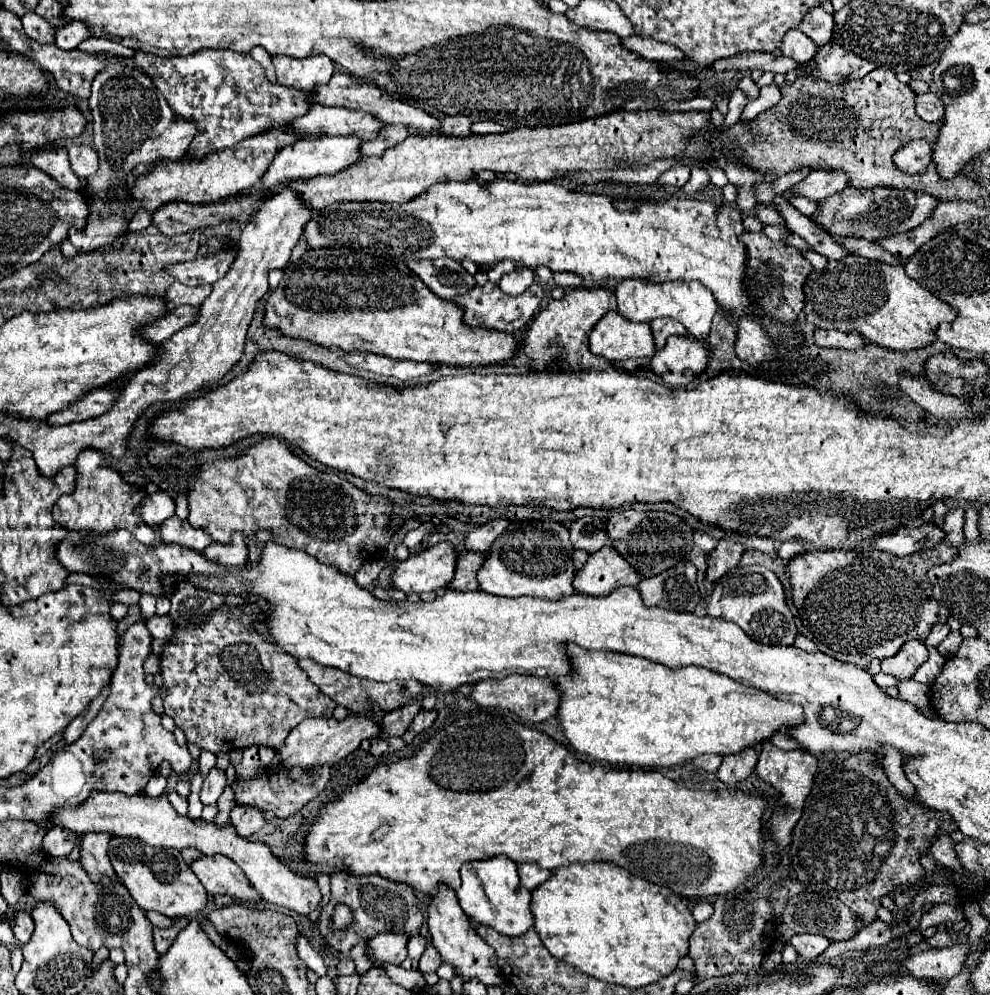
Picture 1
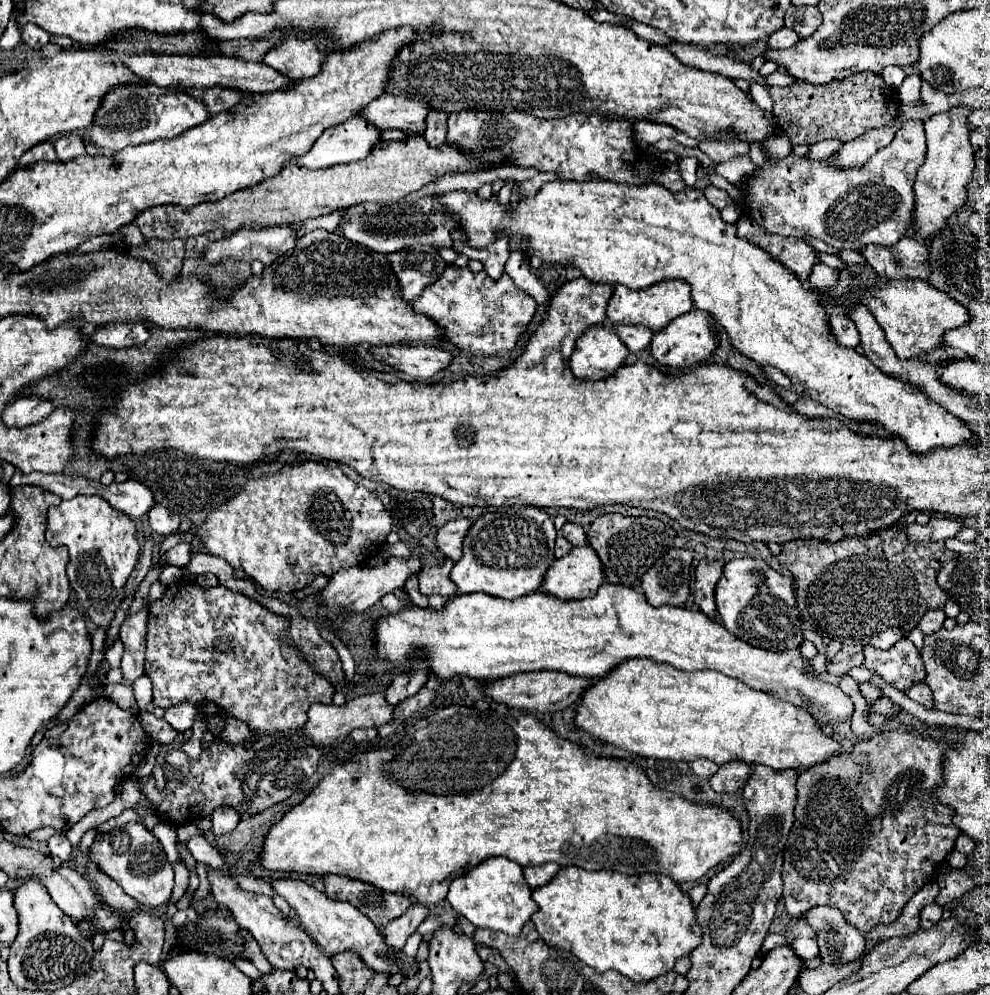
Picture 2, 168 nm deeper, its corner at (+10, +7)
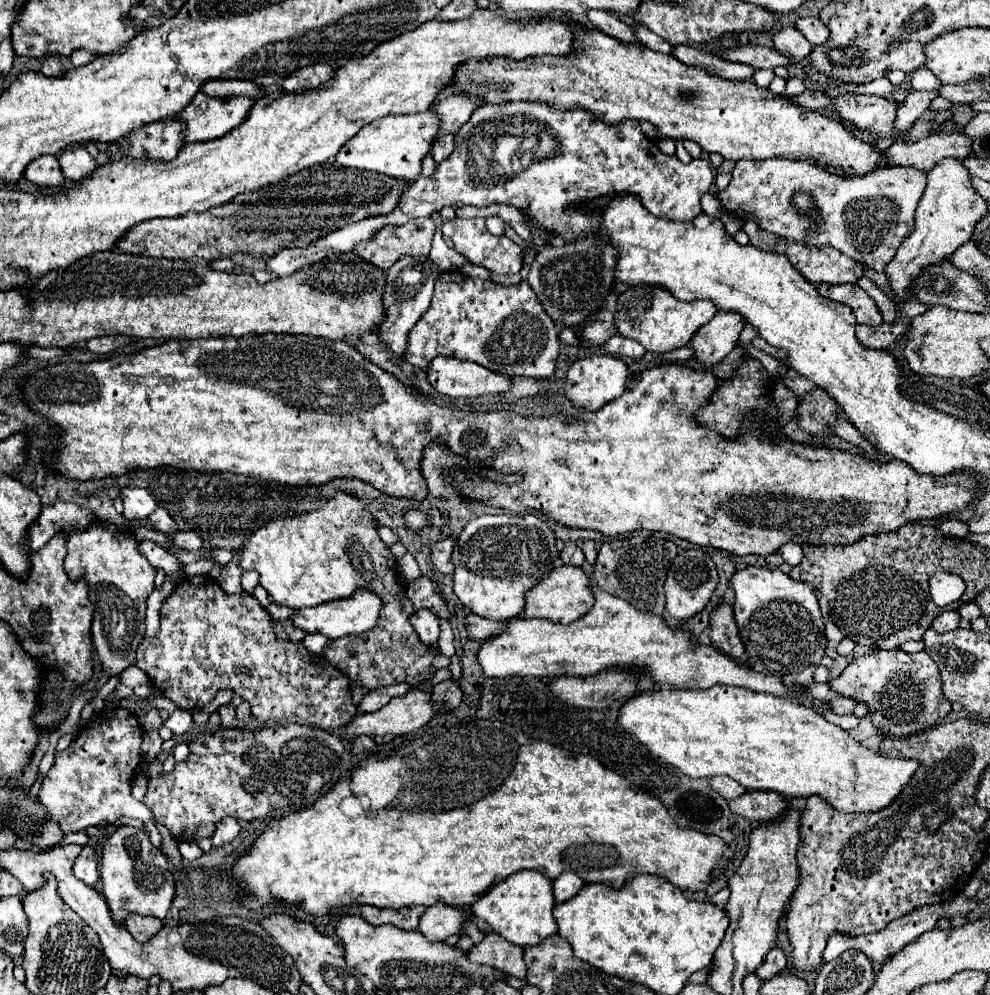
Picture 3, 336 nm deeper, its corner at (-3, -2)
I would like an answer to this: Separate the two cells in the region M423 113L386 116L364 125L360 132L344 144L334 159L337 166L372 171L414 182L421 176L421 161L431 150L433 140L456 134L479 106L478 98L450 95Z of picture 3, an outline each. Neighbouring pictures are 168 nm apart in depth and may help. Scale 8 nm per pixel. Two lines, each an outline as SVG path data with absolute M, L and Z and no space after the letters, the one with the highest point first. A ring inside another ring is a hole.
M457 94L450 95L437 104L432 108L439 118L439 134L435 140L444 135L458 133L479 106L478 98Z
M433 109L423 113L407 115L386 116L364 125L360 132L344 144L334 159L337 166L356 168L359 170L372 171L384 174L384 176L395 177L397 180L414 182L421 176L421 161L431 150L433 140L439 134L439 118Z

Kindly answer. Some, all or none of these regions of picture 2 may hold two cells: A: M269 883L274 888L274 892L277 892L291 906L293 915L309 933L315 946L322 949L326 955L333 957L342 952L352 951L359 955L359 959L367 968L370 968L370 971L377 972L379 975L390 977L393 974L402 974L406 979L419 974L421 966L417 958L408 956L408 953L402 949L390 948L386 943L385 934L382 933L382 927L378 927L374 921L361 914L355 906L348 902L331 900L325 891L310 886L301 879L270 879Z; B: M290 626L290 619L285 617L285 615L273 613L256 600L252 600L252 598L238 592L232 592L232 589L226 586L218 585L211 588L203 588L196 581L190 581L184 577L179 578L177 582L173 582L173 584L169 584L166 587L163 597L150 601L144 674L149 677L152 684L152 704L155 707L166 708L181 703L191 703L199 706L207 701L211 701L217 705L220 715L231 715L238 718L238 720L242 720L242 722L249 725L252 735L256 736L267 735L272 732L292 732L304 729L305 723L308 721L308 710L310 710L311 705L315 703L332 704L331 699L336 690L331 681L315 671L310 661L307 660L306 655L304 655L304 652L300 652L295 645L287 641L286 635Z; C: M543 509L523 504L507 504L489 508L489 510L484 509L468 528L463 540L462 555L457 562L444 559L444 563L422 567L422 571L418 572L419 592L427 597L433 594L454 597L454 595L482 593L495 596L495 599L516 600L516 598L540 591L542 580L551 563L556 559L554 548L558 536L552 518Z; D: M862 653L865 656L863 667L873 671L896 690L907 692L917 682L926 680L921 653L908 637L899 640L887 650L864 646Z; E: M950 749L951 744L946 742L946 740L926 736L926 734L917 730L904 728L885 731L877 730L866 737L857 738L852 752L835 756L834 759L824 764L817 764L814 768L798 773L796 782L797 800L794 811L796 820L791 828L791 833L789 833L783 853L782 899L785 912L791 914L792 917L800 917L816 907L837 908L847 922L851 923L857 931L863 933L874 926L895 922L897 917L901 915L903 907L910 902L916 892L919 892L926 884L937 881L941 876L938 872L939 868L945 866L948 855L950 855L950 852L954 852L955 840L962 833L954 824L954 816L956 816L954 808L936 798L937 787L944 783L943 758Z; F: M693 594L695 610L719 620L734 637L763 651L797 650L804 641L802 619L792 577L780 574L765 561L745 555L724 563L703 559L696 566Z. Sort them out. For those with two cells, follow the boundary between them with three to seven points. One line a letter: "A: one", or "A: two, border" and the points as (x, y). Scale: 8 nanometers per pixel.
A: one
B: one
C: two, border (454, 562), (449, 569), (447, 577), (455, 586), (456, 594)
D: one
E: one
F: two, border (724, 563), (722, 574), (714, 587), (714, 602), (718, 619)

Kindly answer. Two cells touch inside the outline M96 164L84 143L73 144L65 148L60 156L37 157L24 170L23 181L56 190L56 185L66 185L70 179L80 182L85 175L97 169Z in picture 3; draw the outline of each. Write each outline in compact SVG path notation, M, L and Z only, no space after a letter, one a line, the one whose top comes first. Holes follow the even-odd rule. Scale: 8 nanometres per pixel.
M84 143L68 146L57 158L66 182L70 182L70 179L80 182L85 175L97 169L96 159L90 155Z
M57 156L37 157L24 170L23 181L36 186L50 186L54 190L58 189L56 185L67 183Z

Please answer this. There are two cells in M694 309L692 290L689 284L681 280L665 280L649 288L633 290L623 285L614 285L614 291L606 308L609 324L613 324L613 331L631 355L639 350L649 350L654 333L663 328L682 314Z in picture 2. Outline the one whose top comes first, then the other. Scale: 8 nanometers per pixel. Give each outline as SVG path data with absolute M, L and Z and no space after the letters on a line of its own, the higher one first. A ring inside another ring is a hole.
M665 280L639 290L633 290L623 285L614 285L614 291L606 308L606 317L609 324L637 324L656 333L666 328L678 316L687 314L693 309L691 286L681 280Z
M613 324L613 331L623 341L624 347L631 355L639 350L647 352L654 335L652 331L648 331L648 328L637 324Z

